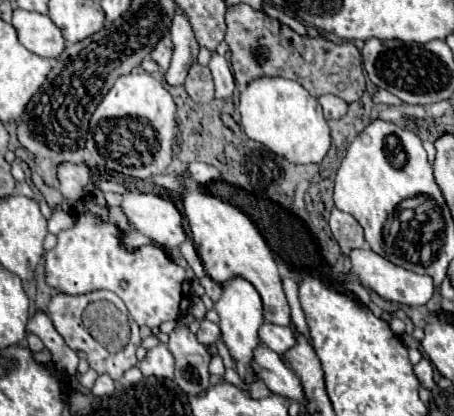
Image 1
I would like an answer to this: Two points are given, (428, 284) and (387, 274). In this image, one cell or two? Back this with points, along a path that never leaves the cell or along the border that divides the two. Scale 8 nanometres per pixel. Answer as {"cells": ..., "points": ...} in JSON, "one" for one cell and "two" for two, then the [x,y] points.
{"cells":"one","points":[[407,275]]}

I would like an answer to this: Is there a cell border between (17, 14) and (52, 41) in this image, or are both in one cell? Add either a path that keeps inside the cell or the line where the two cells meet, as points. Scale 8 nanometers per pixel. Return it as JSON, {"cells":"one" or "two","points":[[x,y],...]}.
{"cells":"one","points":[[48,45]]}

